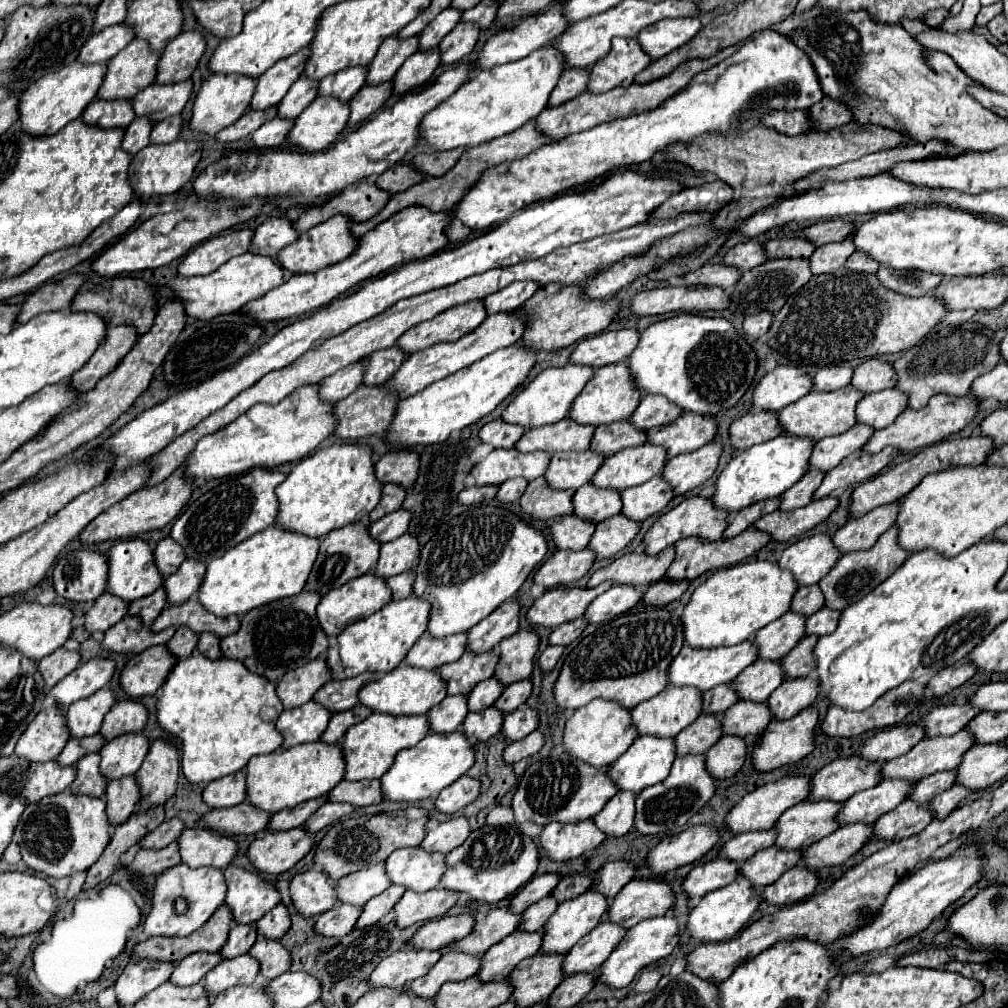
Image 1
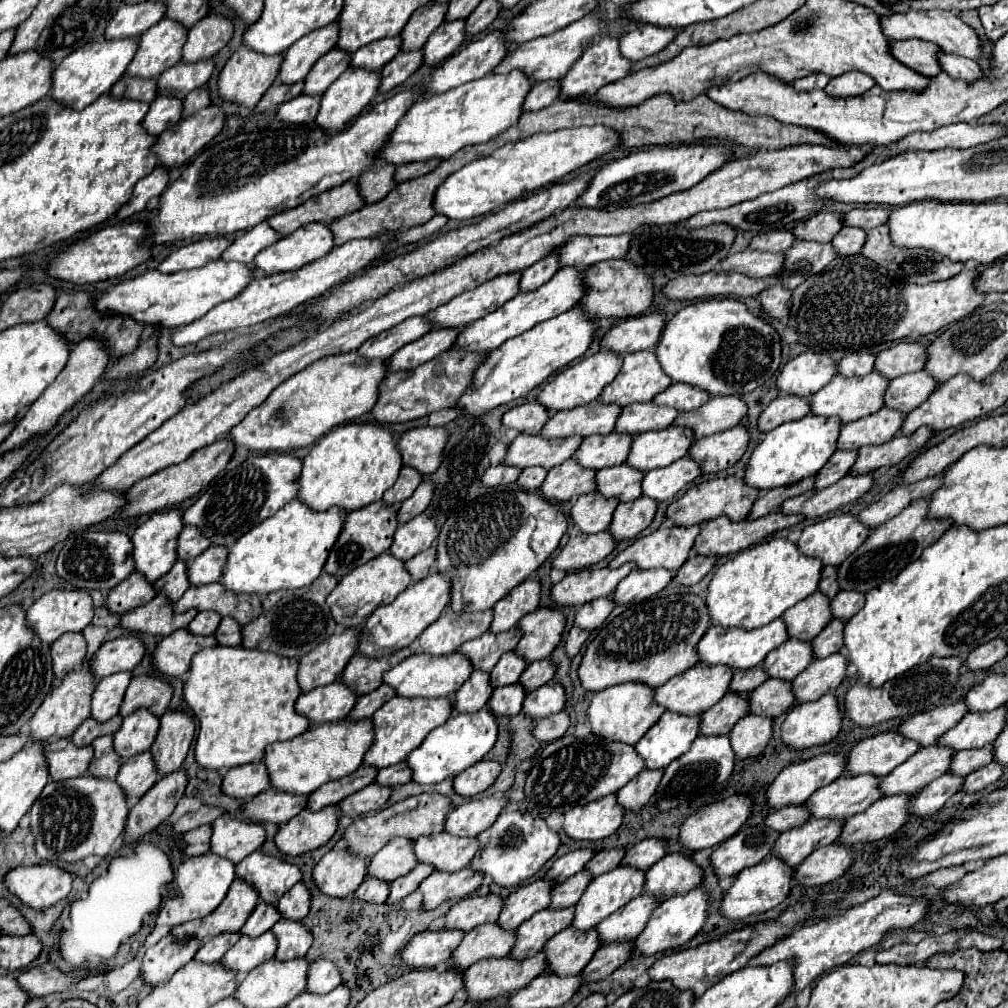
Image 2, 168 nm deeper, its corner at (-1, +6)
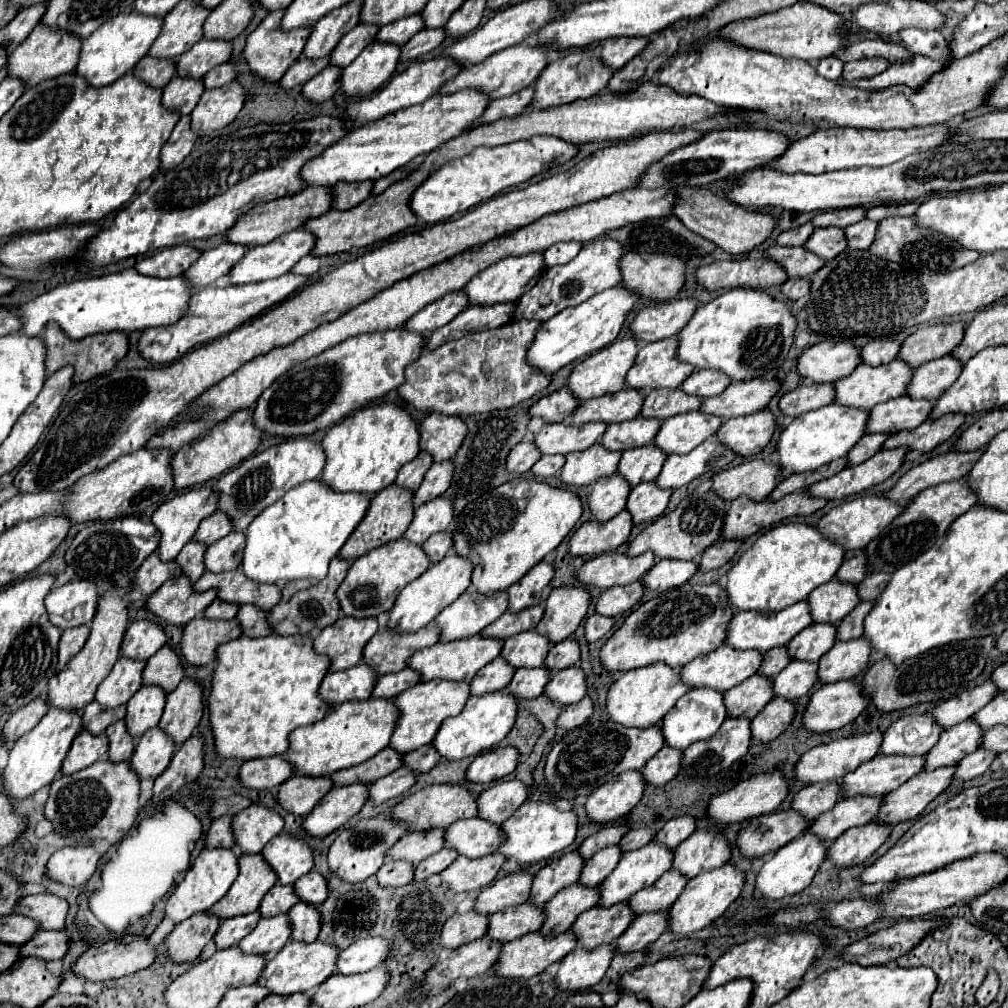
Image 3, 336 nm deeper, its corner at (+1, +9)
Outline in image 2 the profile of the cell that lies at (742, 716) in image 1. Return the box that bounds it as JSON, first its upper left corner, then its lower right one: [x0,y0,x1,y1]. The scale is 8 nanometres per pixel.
[750,678,794,718]

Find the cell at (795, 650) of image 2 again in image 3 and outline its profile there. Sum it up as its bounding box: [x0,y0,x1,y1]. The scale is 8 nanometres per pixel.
[788,623,836,661]

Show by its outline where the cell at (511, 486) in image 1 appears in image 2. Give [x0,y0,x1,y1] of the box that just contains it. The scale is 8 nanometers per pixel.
[518,466,548,490]

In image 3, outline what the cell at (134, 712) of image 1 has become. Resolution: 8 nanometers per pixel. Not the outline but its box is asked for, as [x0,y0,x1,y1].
[142,645,184,693]

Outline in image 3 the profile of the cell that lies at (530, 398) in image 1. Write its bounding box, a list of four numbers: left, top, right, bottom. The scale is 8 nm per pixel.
[566,339,638,401]

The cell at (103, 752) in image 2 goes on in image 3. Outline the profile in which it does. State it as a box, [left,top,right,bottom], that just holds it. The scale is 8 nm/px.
[106,721,134,761]

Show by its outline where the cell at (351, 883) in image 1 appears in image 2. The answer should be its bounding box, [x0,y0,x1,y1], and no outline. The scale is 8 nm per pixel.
[368,838,418,882]

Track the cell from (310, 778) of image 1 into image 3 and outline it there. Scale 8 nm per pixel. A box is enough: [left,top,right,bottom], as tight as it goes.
[284,699,398,777]

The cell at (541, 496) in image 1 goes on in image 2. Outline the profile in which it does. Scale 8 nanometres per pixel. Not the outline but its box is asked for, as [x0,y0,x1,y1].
[542,458,596,502]

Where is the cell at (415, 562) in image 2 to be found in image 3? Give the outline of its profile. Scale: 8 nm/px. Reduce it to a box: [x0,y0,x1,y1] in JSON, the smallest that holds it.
[422,531,452,563]

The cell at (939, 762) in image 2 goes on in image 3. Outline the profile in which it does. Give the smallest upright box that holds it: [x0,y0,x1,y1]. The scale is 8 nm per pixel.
[924,721,982,771]

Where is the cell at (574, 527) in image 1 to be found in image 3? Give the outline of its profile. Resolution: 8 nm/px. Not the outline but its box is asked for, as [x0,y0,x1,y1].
[588,475,630,523]

